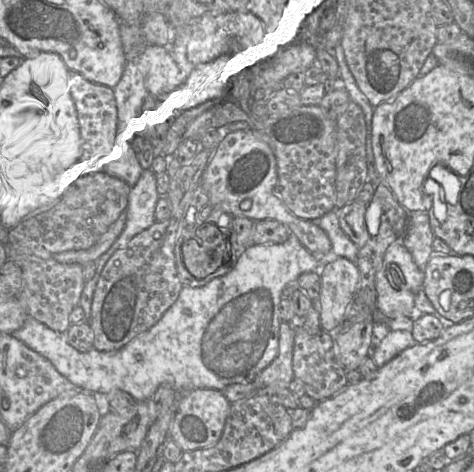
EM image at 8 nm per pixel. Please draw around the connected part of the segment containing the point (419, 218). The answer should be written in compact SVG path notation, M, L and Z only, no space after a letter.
M416 211L409 214L408 224L401 239L423 272L434 253L432 247L434 237L427 212Z

